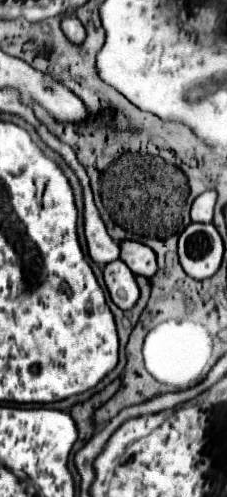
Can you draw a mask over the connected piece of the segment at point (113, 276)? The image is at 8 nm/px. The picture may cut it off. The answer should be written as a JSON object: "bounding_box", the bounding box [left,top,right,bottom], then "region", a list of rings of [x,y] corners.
{"bounding_box":[105,260,141,310],"region":[[[115,260],[105,266],[105,284],[109,288],[111,300],[121,310],[135,308],[141,292],[135,282],[135,274],[129,270],[129,266],[123,264],[123,260]]]}

